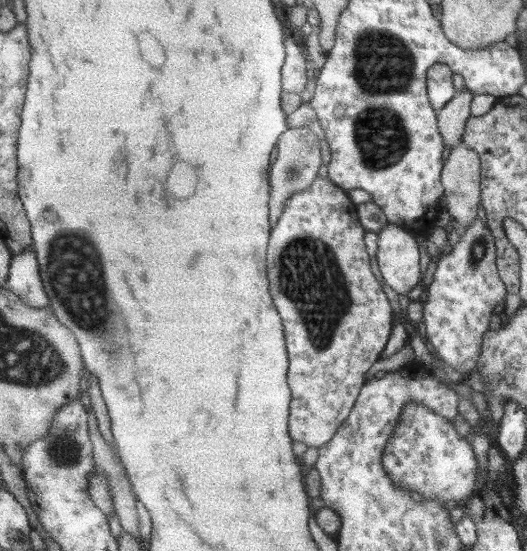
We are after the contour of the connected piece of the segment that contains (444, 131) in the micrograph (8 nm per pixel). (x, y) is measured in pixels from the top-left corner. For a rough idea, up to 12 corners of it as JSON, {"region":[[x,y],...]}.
{"region":[[460,90],[436,111],[443,144],[458,145],[473,94]]}

